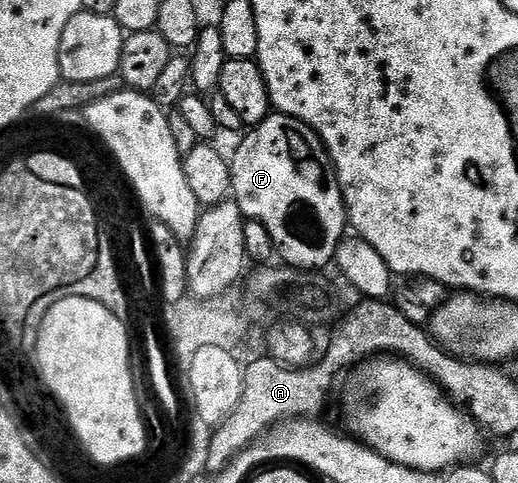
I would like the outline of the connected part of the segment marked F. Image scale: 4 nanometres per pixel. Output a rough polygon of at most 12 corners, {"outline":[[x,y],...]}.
{"outline":[[271,113],[231,155],[232,198],[280,262],[320,272],[347,235],[337,170]]}

